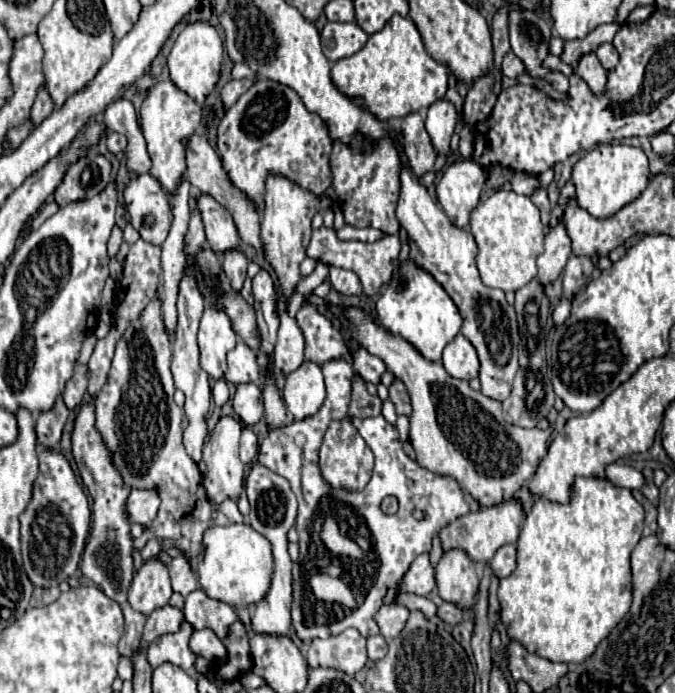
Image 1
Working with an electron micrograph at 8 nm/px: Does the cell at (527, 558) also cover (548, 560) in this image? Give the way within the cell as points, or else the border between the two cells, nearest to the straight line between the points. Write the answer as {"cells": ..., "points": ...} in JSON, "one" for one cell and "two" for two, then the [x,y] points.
{"cells":"one","points":[[539,551]]}

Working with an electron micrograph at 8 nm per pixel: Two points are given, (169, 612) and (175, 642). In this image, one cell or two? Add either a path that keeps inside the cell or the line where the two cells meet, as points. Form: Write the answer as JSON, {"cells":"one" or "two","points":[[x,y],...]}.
{"cells":"two","points":[[147,652],[151,642],[154,642],[158,637],[162,637],[162,635],[177,633],[182,628],[184,621]]}

